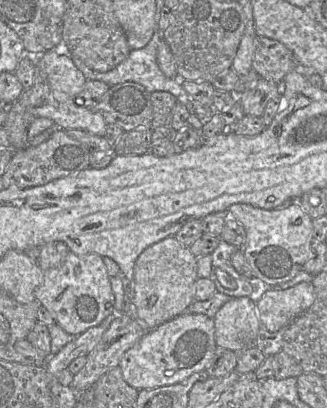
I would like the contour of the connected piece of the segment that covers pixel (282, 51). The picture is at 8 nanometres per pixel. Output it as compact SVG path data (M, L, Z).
M256 38L252 69L262 78L279 84L286 75L298 67L293 53L281 42Z

